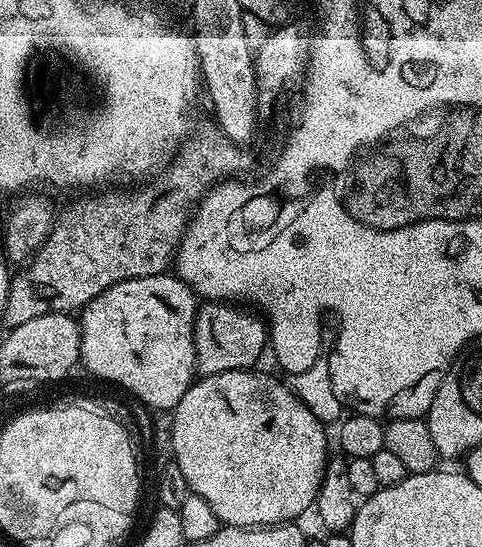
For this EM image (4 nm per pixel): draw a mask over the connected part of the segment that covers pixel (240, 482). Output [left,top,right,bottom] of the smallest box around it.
[172,370,328,527]

